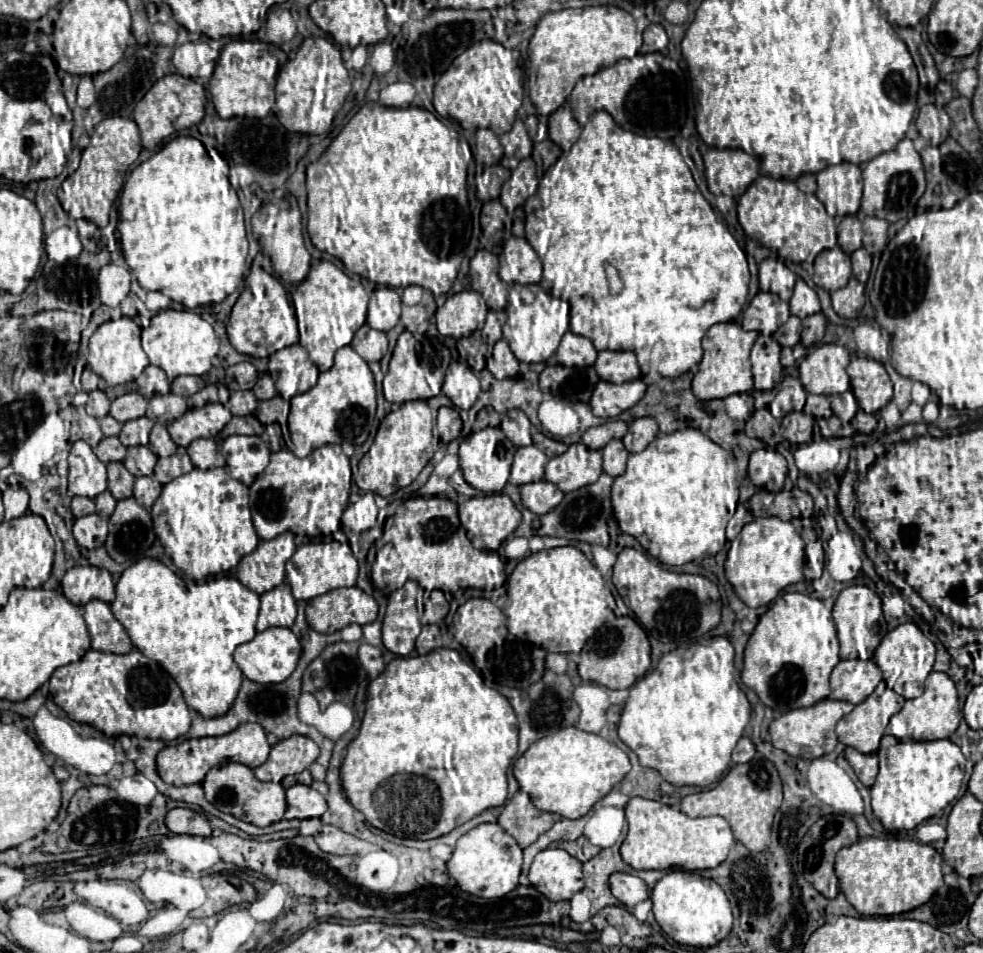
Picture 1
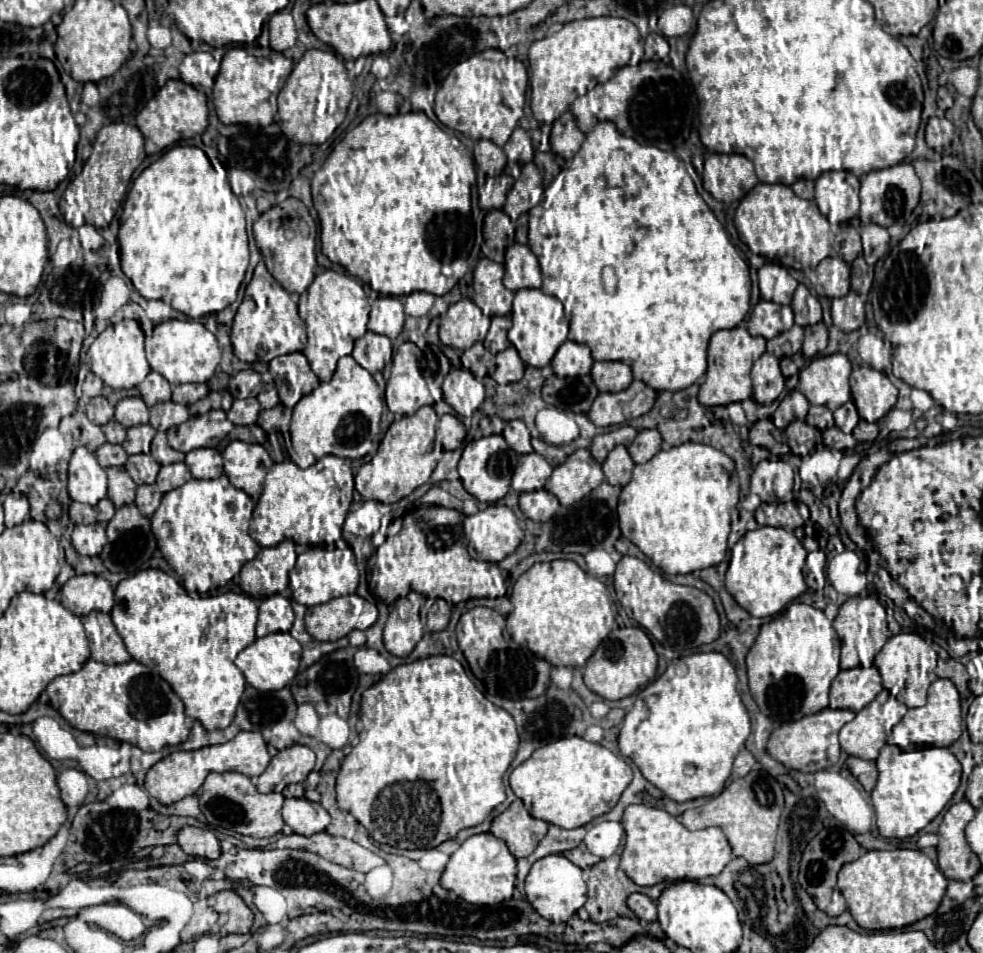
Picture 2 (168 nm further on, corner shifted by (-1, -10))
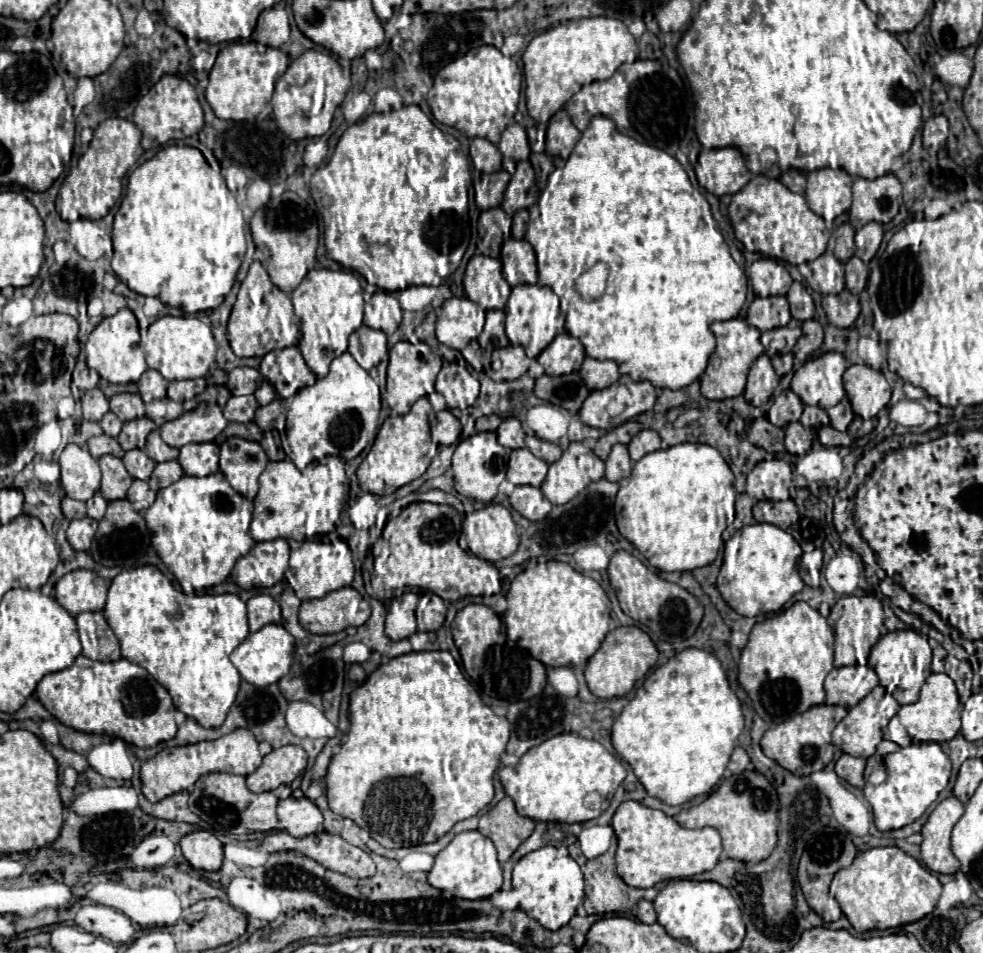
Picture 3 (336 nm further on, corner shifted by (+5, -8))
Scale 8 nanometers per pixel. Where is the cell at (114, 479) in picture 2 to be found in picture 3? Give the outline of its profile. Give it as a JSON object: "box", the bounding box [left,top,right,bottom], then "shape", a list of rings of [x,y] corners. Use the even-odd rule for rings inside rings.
{"box":[98,455,132,501],"shape":[[[112,455],[100,457],[98,463],[102,467],[102,487],[100,487],[100,495],[106,501],[124,499],[126,493],[128,493],[128,487],[132,485],[132,477],[128,475],[124,463],[118,457],[112,457]]]}

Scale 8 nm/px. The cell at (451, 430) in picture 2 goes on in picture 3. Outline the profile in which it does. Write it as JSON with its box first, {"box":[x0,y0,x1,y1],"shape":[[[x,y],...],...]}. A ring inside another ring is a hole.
{"box":[432,409,462,445],"shape":[[[446,409],[446,411],[436,413],[432,421],[432,441],[434,443],[452,445],[460,439],[460,431],[462,431],[462,425],[452,411]]]}

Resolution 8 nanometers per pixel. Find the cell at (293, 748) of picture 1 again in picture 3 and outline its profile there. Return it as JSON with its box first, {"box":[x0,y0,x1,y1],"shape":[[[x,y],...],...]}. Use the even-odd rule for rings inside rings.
{"box":[246,745,306,793],"shape":[[[284,745],[280,749],[272,749],[262,765],[246,777],[246,785],[254,793],[274,791],[282,783],[292,783],[306,769],[306,751],[298,745]]]}

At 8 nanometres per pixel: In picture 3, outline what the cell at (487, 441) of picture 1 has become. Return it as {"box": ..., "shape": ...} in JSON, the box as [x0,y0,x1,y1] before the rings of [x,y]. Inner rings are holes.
{"box":[452,433,510,501],"shape":[[[476,433],[456,445],[456,451],[452,455],[452,471],[454,471],[454,481],[456,481],[456,491],[462,497],[474,499],[474,501],[492,501],[498,493],[498,485],[506,477],[506,463],[508,463],[510,451],[504,449],[496,433]]]}

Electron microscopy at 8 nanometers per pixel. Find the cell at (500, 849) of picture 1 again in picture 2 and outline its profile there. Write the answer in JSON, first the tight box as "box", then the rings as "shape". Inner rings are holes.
{"box":[442,833,516,905],"shape":[[[480,833],[468,837],[452,855],[442,873],[442,887],[454,898],[458,897],[474,905],[494,905],[512,899],[516,881],[516,859],[508,851],[506,843],[492,833]]]}

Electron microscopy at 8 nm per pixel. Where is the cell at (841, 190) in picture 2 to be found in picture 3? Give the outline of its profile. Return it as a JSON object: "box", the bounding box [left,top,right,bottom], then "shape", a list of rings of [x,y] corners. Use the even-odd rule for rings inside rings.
{"box":[806,169,852,223],"shape":[[[818,169],[808,173],[806,201],[808,207],[826,223],[850,209],[852,177],[844,169]]]}

